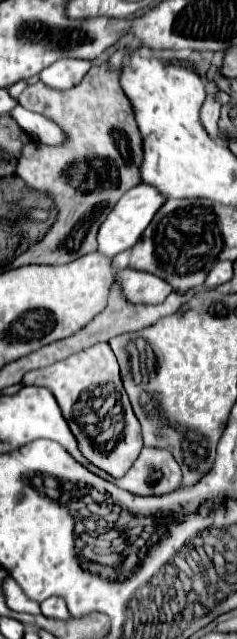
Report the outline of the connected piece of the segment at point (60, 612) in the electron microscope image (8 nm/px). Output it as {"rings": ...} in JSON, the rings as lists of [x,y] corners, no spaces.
{"rings":[[[60,596],[46,598],[40,606],[42,606],[42,614],[44,614],[44,616],[58,618],[58,620],[68,620],[68,618],[70,618],[70,612],[68,612],[68,608],[66,608],[66,602],[64,602]]]}

